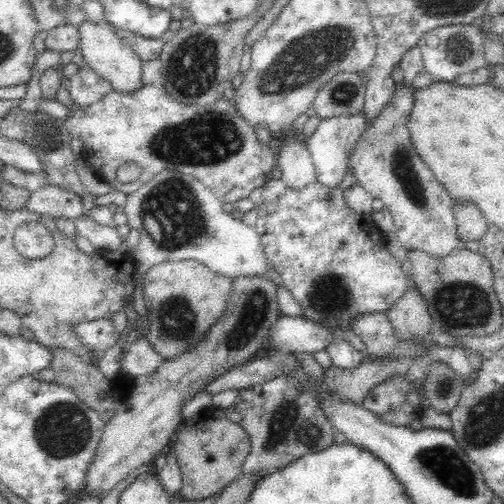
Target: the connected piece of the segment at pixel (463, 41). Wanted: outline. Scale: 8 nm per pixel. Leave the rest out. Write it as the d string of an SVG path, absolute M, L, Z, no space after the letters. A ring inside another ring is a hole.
M449 24L431 28L422 35L416 46L421 51L424 71L432 75L434 83L450 82L461 74L488 66L482 37L481 32L473 24Z

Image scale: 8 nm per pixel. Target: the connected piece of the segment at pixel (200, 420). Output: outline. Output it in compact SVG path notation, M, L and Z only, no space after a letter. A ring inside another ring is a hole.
M202 414L184 419L174 440L176 462L183 480L178 498L198 501L218 494L242 473L242 464L251 450L251 441L242 425L227 418Z

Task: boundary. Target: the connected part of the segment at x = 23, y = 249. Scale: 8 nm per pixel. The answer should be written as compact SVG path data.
M27 222L18 225L13 234L13 241L16 250L30 260L48 256L55 247L53 233L40 222Z

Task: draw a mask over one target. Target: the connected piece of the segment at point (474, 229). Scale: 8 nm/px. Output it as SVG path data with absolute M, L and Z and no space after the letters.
M453 202L453 213L462 241L480 240L484 236L488 222L476 204Z

